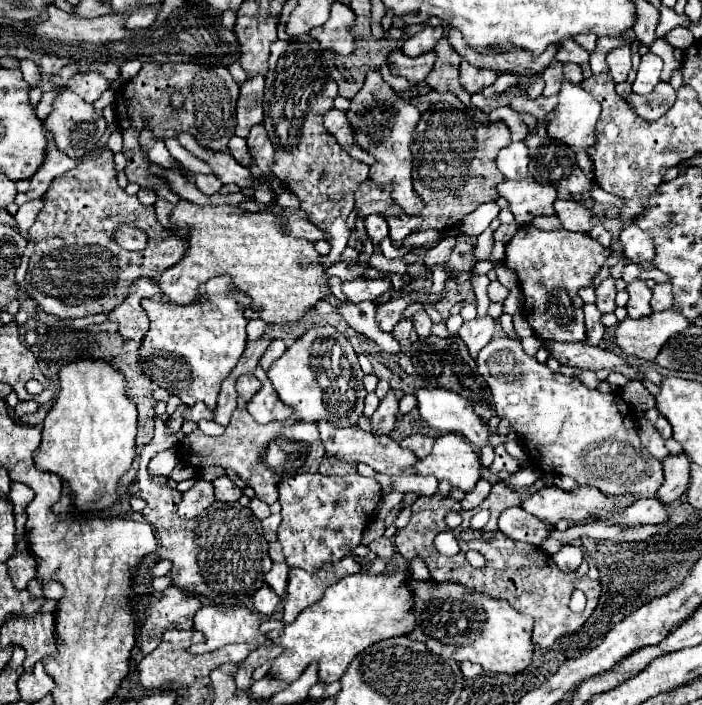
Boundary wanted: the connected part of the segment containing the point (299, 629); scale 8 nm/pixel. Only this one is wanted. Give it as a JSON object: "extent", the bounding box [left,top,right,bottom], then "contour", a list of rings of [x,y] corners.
{"extent":[267,572,415,684],"contour":[[[359,572],[329,586],[323,598],[303,610],[295,618],[295,622],[267,634],[273,644],[283,648],[281,656],[269,660],[267,674],[291,684],[309,664],[317,664],[319,682],[331,684],[343,676],[351,660],[367,646],[385,638],[409,634],[415,620],[409,614],[411,592],[407,590],[407,586],[403,586],[403,578],[407,578],[405,572],[395,572],[391,576],[371,576]]]}

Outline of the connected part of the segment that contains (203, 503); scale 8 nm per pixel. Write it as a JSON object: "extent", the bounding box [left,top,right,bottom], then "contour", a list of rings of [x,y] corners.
{"extent":[179,480,215,520],"contour":[[[197,480],[195,486],[183,494],[183,500],[179,504],[179,516],[185,520],[195,518],[205,508],[209,508],[213,502],[215,502],[213,484],[205,480]]]}

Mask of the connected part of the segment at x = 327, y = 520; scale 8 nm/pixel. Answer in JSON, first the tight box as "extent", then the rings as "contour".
{"extent":[279,474,381,572],"contour":[[[297,474],[297,476],[291,476],[291,478],[285,478],[283,482],[279,482],[279,503],[281,505],[281,520],[279,526],[279,543],[283,546],[283,554],[285,554],[285,560],[289,566],[299,566],[307,572],[313,572],[313,570],[319,570],[319,566],[323,562],[339,562],[343,556],[349,556],[351,550],[355,546],[361,544],[361,536],[363,536],[363,530],[367,528],[367,524],[375,518],[375,506],[377,502],[381,500],[381,486],[375,478],[365,478],[365,476],[324,476],[322,474]]]}

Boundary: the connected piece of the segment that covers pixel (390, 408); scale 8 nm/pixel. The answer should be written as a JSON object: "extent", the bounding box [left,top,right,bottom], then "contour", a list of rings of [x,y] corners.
{"extent":[371,388,399,434],"contour":[[[391,388],[387,394],[385,394],[385,398],[381,400],[381,404],[379,404],[379,408],[375,410],[375,414],[371,416],[371,424],[373,424],[373,428],[377,430],[377,434],[389,434],[391,430],[393,430],[393,426],[395,426],[395,416],[397,416],[397,406],[399,406],[399,400],[397,400],[397,396],[395,396],[395,390]]]}

